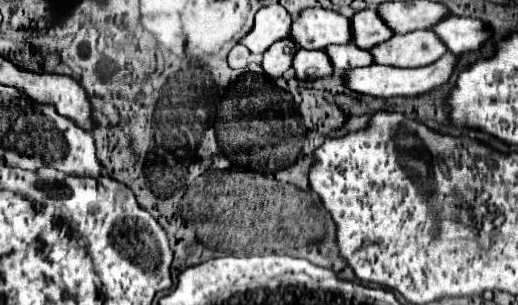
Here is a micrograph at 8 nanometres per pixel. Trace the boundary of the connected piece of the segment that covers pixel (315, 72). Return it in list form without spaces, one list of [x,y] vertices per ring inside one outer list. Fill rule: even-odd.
[[[296,50],[296,58],[292,64],[296,76],[304,78],[322,78],[332,74],[332,62],[324,50]]]

